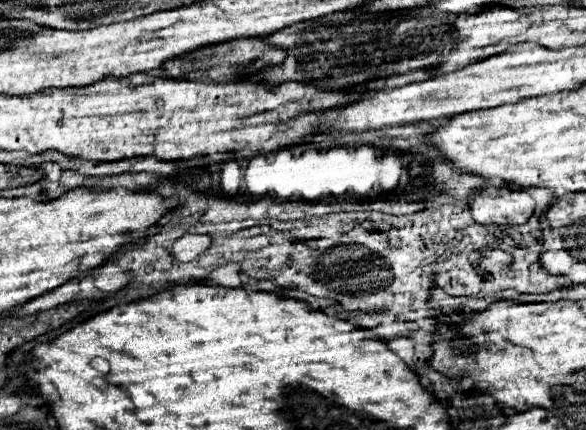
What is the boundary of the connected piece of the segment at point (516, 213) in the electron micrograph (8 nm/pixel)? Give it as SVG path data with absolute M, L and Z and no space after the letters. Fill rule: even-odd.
M491 186L470 195L469 208L473 219L481 225L519 225L533 213L535 201L525 191Z

